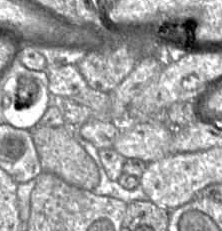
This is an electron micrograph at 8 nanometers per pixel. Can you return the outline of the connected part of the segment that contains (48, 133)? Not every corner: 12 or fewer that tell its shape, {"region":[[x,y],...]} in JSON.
{"region":[[66,124],[31,131],[43,172],[93,191],[96,164]]}

